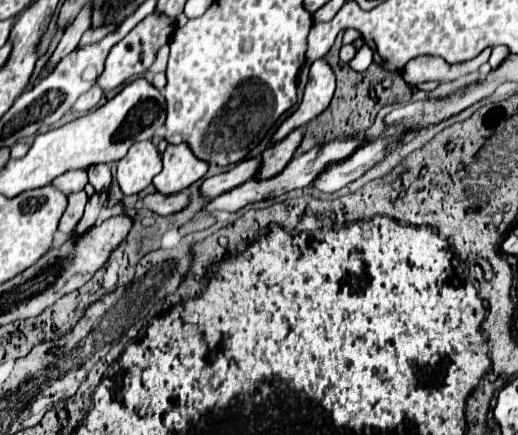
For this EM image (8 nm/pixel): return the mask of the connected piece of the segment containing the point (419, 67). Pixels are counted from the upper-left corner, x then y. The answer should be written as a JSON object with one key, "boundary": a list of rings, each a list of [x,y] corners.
{"boundary":[[[488,47],[476,58],[460,62],[460,64],[449,64],[437,56],[418,56],[404,66],[402,78],[414,86],[428,81],[438,81],[440,84],[447,83],[458,76],[466,76],[470,72],[476,72],[482,64],[488,62],[491,52],[492,48]]]}

